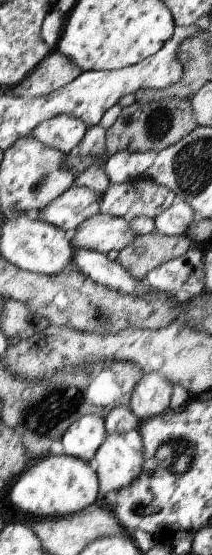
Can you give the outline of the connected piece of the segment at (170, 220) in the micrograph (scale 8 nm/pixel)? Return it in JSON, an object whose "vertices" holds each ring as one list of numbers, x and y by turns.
{"vertices":[[175,201,155,219,155,231,165,236,189,237,195,213,191,205]]}

